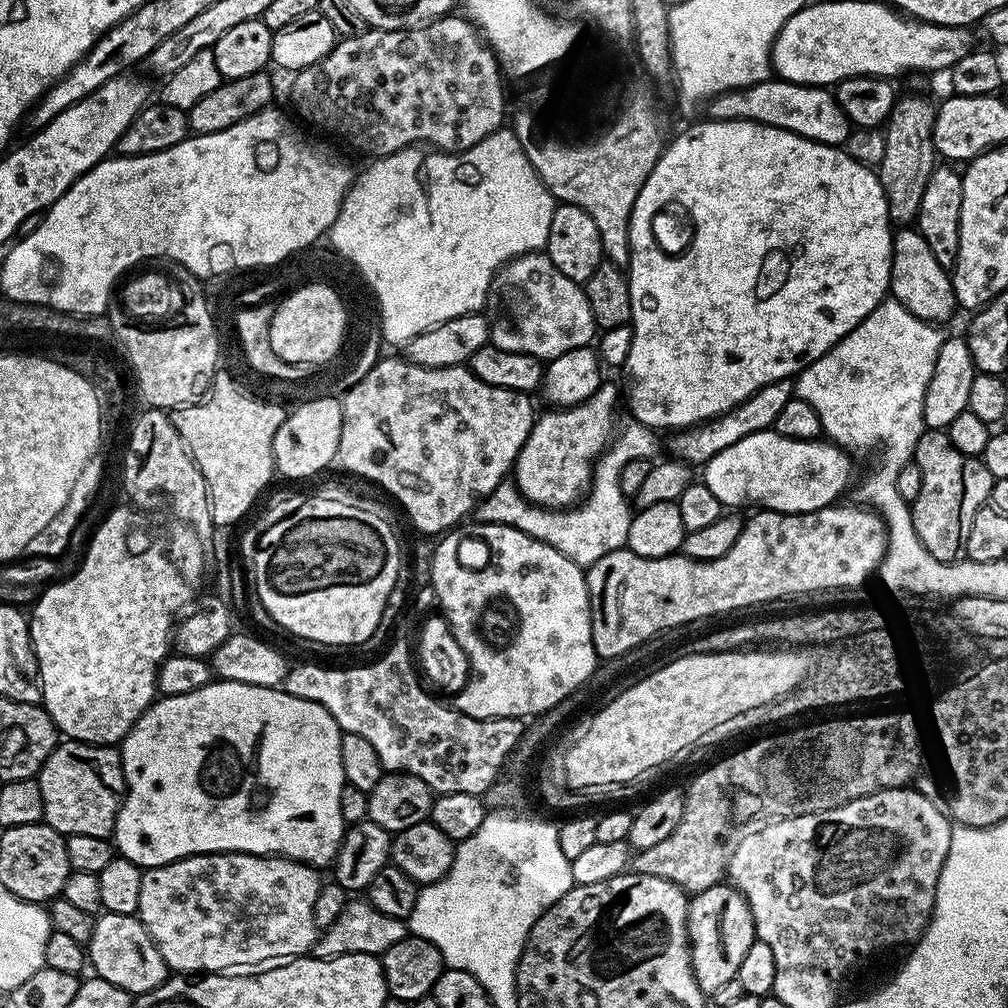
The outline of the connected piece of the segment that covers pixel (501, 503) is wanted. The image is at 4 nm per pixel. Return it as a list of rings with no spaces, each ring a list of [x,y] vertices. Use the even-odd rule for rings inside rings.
[[[629,419],[627,423],[625,428],[623,425],[619,429],[618,438],[613,439],[596,461],[592,486],[583,502],[563,510],[541,508],[539,504],[531,504],[517,490],[515,483],[505,482],[499,484],[486,499],[476,505],[475,519],[482,524],[514,526],[514,530],[522,530],[522,534],[530,534],[530,538],[546,542],[546,546],[558,550],[558,554],[570,558],[570,562],[585,570],[598,562],[598,558],[625,547],[634,512],[630,507],[629,497],[622,494],[622,469],[635,460],[655,457],[657,436],[653,429],[637,420]]]

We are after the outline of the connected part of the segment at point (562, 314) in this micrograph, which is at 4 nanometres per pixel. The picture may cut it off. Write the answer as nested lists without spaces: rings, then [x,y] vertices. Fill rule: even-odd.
[[[543,251],[515,256],[502,265],[492,279],[490,292],[491,303],[496,303],[500,315],[500,320],[491,321],[490,340],[502,350],[530,354],[547,362],[575,348],[589,347],[597,335],[583,287],[566,278]]]

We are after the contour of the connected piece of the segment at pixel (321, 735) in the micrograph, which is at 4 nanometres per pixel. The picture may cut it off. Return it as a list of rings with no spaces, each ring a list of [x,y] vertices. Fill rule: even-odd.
[[[213,679],[212,683],[207,684],[202,690],[194,690],[190,694],[178,694],[177,696],[165,696],[157,699],[152,705],[145,710],[142,715],[136,719],[136,724],[129,730],[127,736],[122,741],[122,759],[124,762],[124,803],[120,805],[120,812],[116,815],[116,831],[114,833],[114,848],[119,855],[126,857],[130,862],[134,862],[140,869],[153,868],[169,864],[175,860],[181,860],[187,856],[197,856],[198,854],[210,854],[211,852],[245,852],[255,856],[285,856],[291,860],[297,860],[303,864],[311,864],[317,870],[324,870],[324,867],[331,865],[335,861],[340,843],[346,831],[346,825],[342,818],[342,790],[345,786],[344,771],[342,770],[342,746],[340,737],[342,733],[340,728],[334,722],[331,714],[320,704],[315,704],[313,700],[291,696],[285,692],[283,687],[267,688],[266,686],[250,686],[242,682],[233,680]]]

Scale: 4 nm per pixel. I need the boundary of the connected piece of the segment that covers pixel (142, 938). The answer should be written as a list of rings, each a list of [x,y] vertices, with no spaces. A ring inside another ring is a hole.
[[[104,912],[96,916],[94,934],[86,945],[86,956],[95,975],[130,994],[154,990],[163,984],[170,970],[155,942],[136,916]]]

